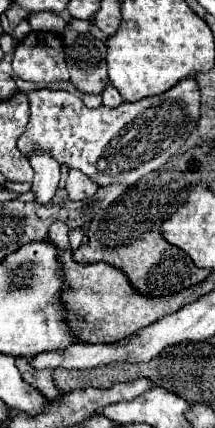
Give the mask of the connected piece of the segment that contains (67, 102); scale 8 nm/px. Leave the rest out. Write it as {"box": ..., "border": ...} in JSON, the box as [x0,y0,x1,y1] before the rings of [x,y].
{"box":[17,78,199,186],"border":[[[193,78],[181,80],[177,86],[167,90],[165,94],[143,98],[137,102],[123,102],[119,108],[101,106],[91,110],[83,104],[83,100],[65,90],[49,90],[39,88],[27,94],[31,104],[31,120],[27,124],[27,132],[19,138],[17,146],[27,156],[29,150],[49,152],[57,158],[57,162],[67,164],[69,168],[81,170],[85,176],[93,178],[99,186],[107,184],[135,184],[141,176],[159,170],[171,156],[175,156],[183,142],[191,136],[199,118],[199,86]]]}

